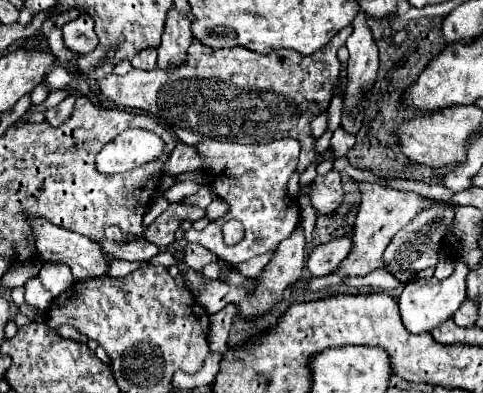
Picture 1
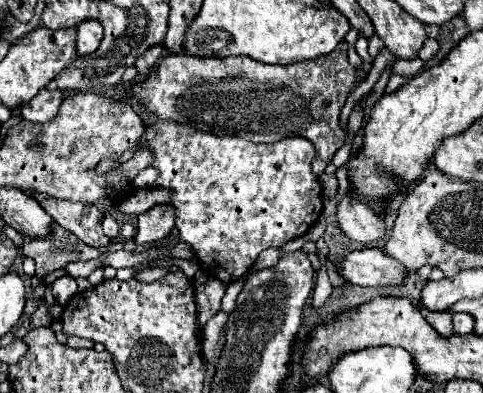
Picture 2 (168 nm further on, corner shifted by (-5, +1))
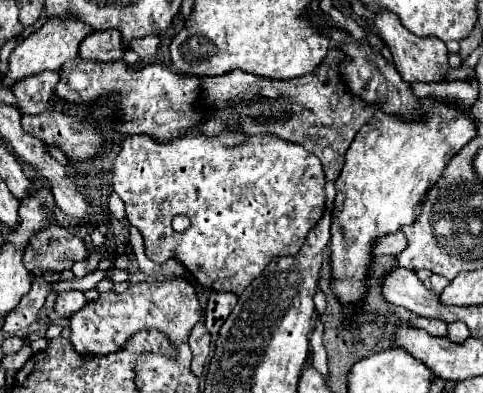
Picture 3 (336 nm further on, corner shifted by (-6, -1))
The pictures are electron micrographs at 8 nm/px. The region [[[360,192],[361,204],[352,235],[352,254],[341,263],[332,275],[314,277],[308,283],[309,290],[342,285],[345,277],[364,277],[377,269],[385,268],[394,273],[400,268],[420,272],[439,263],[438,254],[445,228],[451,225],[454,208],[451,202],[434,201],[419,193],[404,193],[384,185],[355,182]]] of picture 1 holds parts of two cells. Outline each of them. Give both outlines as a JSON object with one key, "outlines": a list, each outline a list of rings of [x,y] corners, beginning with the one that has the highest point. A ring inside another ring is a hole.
{"outlines":[[[[355,182],[355,189],[360,192],[361,204],[359,214],[357,214],[354,234],[352,235],[353,248],[352,254],[341,263],[339,268],[332,275],[325,277],[314,277],[308,283],[309,290],[320,291],[324,288],[342,285],[345,277],[359,276],[364,277],[369,273],[385,267],[384,251],[385,248],[396,238],[404,226],[412,222],[416,215],[423,210],[429,210],[431,206],[436,206],[433,199],[427,199],[419,193],[404,193],[399,189],[392,189],[384,185],[371,184],[369,182]]],[[[435,201],[436,206],[431,206],[429,210],[423,210],[413,218],[412,222],[404,226],[396,234],[396,238],[385,248],[384,262],[385,270],[394,273],[400,268],[409,268],[414,272],[420,272],[427,267],[435,267],[439,263],[438,254],[442,235],[445,234],[445,228],[451,225],[454,216],[454,208],[451,202]]]]}

